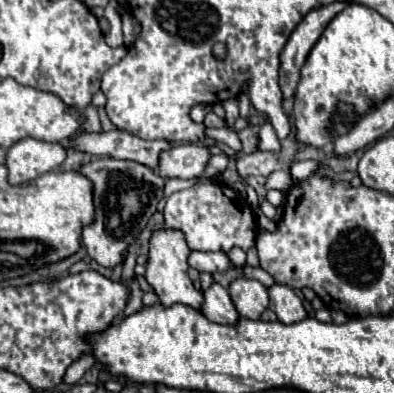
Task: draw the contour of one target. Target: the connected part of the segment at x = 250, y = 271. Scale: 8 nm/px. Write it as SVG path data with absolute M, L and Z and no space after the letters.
M244 265L244 267L242 267L242 271L244 271L244 277L246 277L246 279L256 279L256 281L260 281L260 283L262 283L262 285L266 285L266 287L270 287L270 285L274 283L274 279L272 279L264 269L260 269L260 267Z

